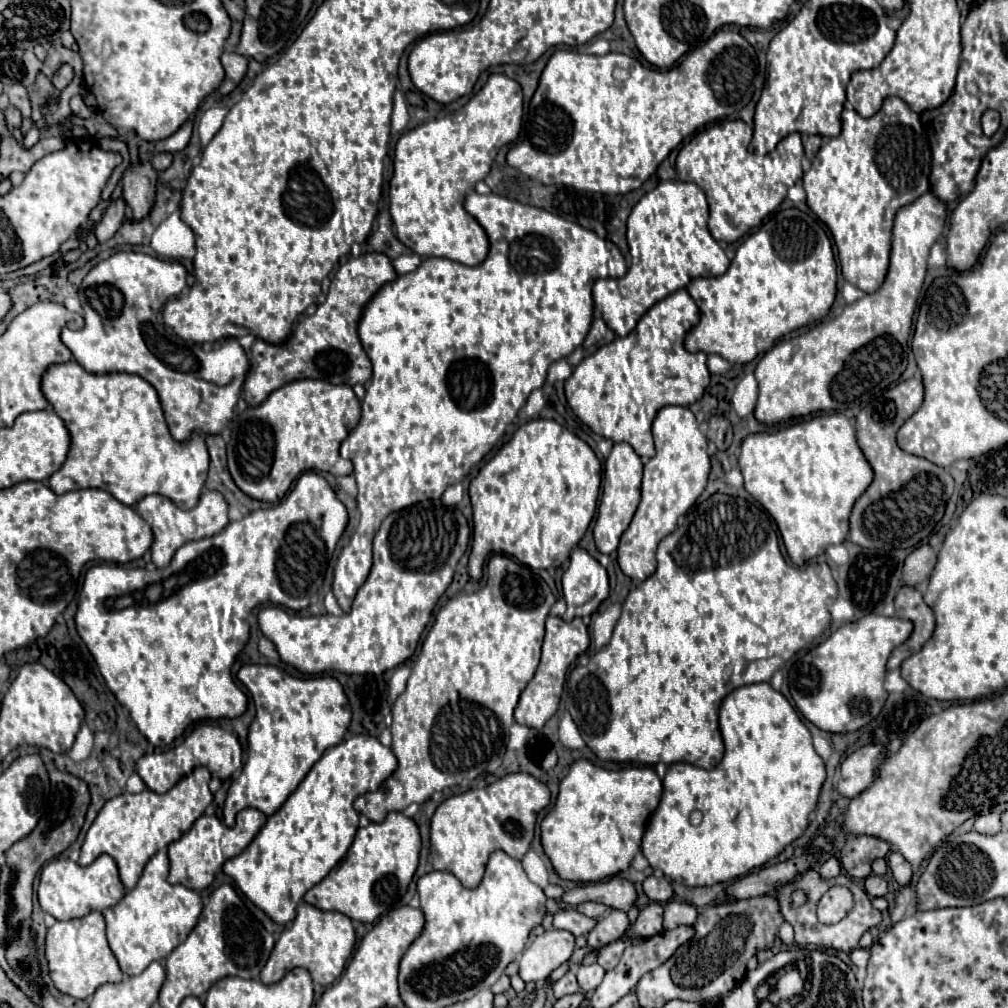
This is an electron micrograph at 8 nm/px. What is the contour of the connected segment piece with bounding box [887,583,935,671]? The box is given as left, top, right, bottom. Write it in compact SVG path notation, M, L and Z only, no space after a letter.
M901 583L901 587L897 591L897 597L895 597L895 617L913 621L915 629L913 629L911 637L903 645L899 645L893 651L893 655L889 657L889 663L887 663L889 671L897 669L913 653L919 653L921 647L925 645L925 641L929 641L929 637L933 635L933 629L935 629L933 611L923 601L921 591L919 589L909 589L909 585L905 585L905 583Z

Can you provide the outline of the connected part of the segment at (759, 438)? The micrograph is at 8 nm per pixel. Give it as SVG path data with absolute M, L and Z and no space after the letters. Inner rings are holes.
M841 413L815 415L813 419L783 427L779 433L755 433L745 437L739 467L745 477L745 489L775 519L789 559L797 567L803 567L805 561L821 555L829 545L839 545L847 539L849 513L853 511L857 497L861 497L861 493L869 487L869 481L873 481L873 469L869 469L869 461L865 461L865 455L857 445L855 429Z

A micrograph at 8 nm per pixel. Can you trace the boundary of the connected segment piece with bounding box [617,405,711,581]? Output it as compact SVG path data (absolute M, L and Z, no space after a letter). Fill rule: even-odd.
M667 405L659 409L655 421L653 421L653 437L655 437L655 449L657 455L649 459L643 473L643 495L641 503L633 515L631 525L621 537L619 543L619 567L621 571L631 577L645 581L649 575L655 573L657 561L655 561L655 549L663 537L673 533L677 527L677 519L689 511L689 507L697 501L697 497L703 493L709 471L711 471L711 459L707 455L707 439L699 431L695 415L687 407L679 405Z

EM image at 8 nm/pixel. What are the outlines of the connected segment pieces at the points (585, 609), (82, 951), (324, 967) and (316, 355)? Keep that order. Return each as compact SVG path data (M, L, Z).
M573 549L567 571L563 573L563 597L567 611L565 621L591 615L609 597L609 577L597 559L585 549Z
M99 911L71 921L57 921L45 937L45 957L49 959L49 975L61 993L77 999L91 997L101 985L121 981L123 971L107 945L105 919Z
M299 903L297 917L289 929L283 931L281 939L275 943L275 951L271 953L267 965L261 971L263 983L277 983L285 973L295 967L305 967L315 983L331 985L345 969L347 959L351 957L355 947L355 929L351 919L337 911L323 911L309 903Z
M363 253L357 259L349 259L335 273L325 303L317 307L313 315L297 323L293 335L283 345L271 345L257 339L251 349L251 371L243 385L243 395L251 405L263 403L269 393L295 379L323 379L329 383L365 385L373 375L371 361L357 337L357 325L365 305L373 299L381 285L397 277L391 259L385 253Z

